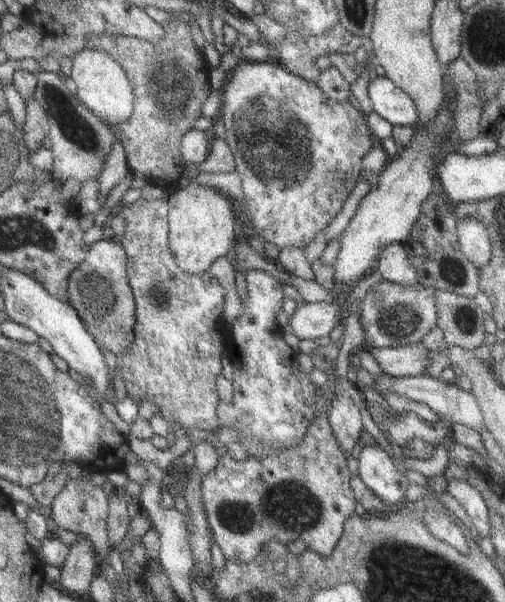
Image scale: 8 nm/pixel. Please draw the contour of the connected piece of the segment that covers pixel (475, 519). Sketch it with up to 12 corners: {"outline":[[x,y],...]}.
{"outline":[[459,479],[445,492],[461,505],[472,533],[489,537],[488,509],[481,494]]}

